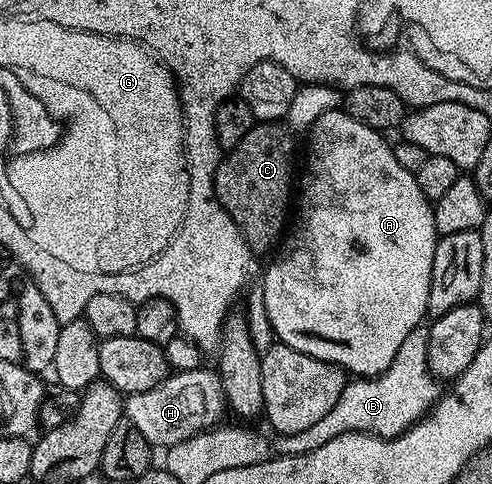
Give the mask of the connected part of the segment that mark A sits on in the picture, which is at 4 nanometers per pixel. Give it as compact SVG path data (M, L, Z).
M335 109L323 113L320 118L313 123L313 126L309 128L308 135L310 135L310 156L306 159L306 171L310 176L306 179L306 184L301 184L300 191L303 191L302 195L302 208L299 209L298 215L298 228L294 231L294 236L290 240L287 238L286 252L271 265L266 271L266 276L262 279L262 295L260 295L260 302L264 305L266 310L266 316L270 322L270 330L276 336L277 342L288 345L292 349L296 349L300 353L304 353L308 357L316 357L320 361L325 363L333 363L335 367L341 369L343 372L351 373L358 377L377 377L382 374L383 371L387 371L392 365L392 361L400 353L400 345L404 345L404 337L408 337L408 333L412 333L412 329L423 326L424 320L428 315L428 293L430 292L430 282L432 281L432 257L434 256L434 250L439 241L439 233L434 227L434 208L431 200L424 197L424 193L420 193L420 185L416 185L416 177L412 171L404 169L404 165L400 165L400 161L396 161L394 156L393 146L388 142L386 144L387 136L381 131L377 131L375 127L369 127L367 123L362 123L354 114L351 114L345 109Z

